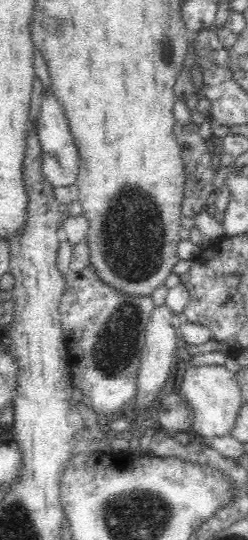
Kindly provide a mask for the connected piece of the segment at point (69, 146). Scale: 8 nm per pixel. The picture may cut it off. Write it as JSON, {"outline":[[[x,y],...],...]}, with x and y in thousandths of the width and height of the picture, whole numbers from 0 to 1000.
{"outline":[[[206,165],[177,169],[165,194],[165,213],[153,222],[153,254],[173,276],[173,317],[181,328],[218,348],[262,346],[278,341],[302,341],[315,330],[323,291],[298,256],[282,246],[282,233],[266,220],[262,206],[222,181]]]}

